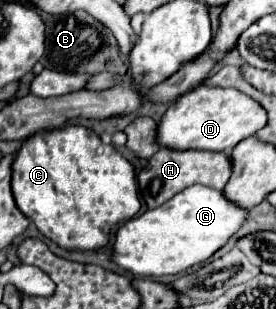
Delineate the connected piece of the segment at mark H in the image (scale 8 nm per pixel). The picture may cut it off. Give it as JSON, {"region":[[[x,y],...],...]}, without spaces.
{"region":[[[159,148],[155,156],[151,156],[149,164],[139,174],[139,188],[145,198],[147,208],[157,208],[165,204],[169,198],[185,190],[193,184],[203,184],[211,188],[223,190],[225,184],[231,178],[231,154],[229,152],[209,152],[209,150],[171,150],[171,148]]]}

